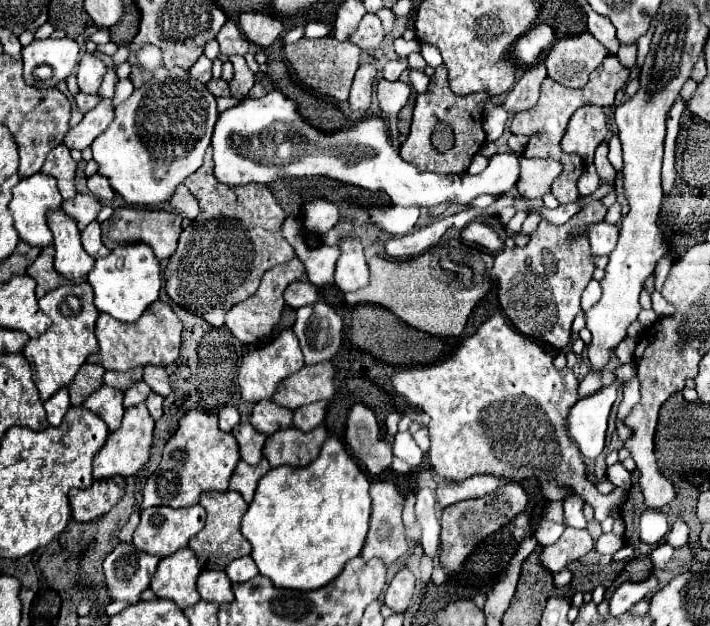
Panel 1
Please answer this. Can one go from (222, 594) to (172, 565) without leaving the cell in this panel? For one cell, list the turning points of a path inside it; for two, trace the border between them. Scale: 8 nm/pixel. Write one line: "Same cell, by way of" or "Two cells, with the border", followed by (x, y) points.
Two cells, with the border (202, 571), (196, 583), (197, 592), (201, 595), (202, 599)

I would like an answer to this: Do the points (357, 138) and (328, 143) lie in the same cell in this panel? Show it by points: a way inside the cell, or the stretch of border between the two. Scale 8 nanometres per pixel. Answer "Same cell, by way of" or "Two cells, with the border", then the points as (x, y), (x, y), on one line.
Same cell, by way of (342, 141)

